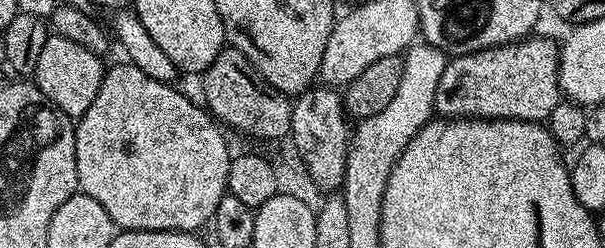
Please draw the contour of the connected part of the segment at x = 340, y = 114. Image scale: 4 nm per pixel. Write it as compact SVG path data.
M317 84L296 95L289 134L298 156L305 161L305 170L310 180L329 190L325 192L340 191L345 181L345 158L349 154L351 141L351 126L348 124L345 103L336 89Z

